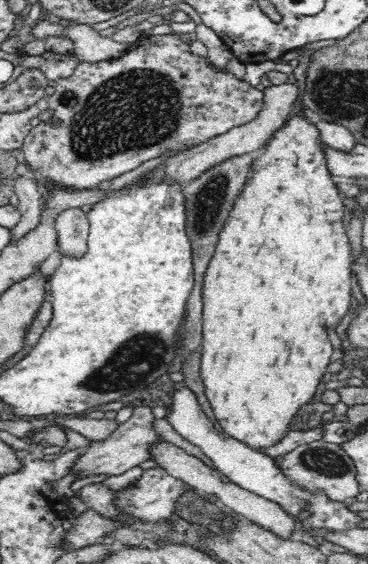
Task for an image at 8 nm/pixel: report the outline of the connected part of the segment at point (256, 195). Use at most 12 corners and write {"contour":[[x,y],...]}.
{"contour":[[290,115],[204,276],[200,374],[252,449],[350,309],[348,214]]}

